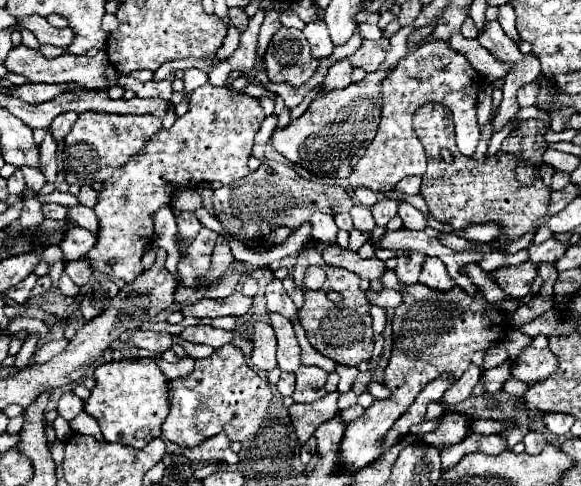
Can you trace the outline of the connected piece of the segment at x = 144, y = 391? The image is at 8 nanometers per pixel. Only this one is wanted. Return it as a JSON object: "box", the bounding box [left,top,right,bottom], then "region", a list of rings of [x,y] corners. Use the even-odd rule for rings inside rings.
{"box":[85,358,169,448],"region":[[[137,358],[109,362],[95,370],[97,386],[85,400],[85,410],[99,422],[107,442],[119,442],[131,448],[145,448],[153,438],[161,436],[161,424],[169,414],[167,376],[155,358]]]}

